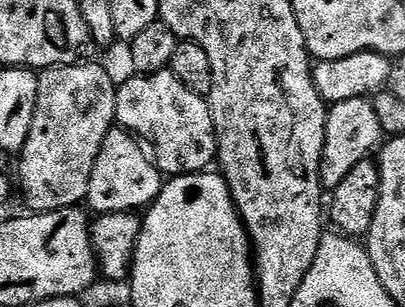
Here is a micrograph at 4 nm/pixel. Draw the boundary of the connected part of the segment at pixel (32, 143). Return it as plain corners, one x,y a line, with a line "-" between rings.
80,62
77,64
60,64
57,68
45,68
42,69
38,73
39,77
39,93
37,94
37,110
33,114
33,126
29,130
29,138
25,142
25,146
23,147
23,151
21,155
18,157
19,160
19,180
17,176
17,184
19,187
19,184
21,187
23,187
23,200
25,203
28,204
30,211
32,213
36,212
56,212
57,210
65,210
66,208
73,208
79,205
82,205
84,201
86,201
87,198
87,191
89,190
89,178
93,174
93,162
97,162
97,154
101,154
101,142
105,142
105,134
109,134
109,130
113,125
115,124
115,94
117,91
117,84
116,81
111,81
111,76
109,73
106,72
105,69
102,68
101,65
95,64
96,62

